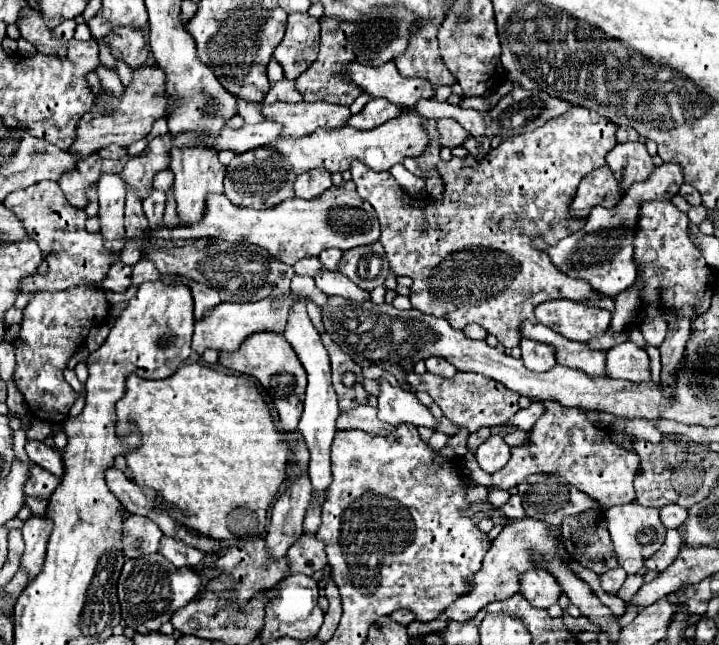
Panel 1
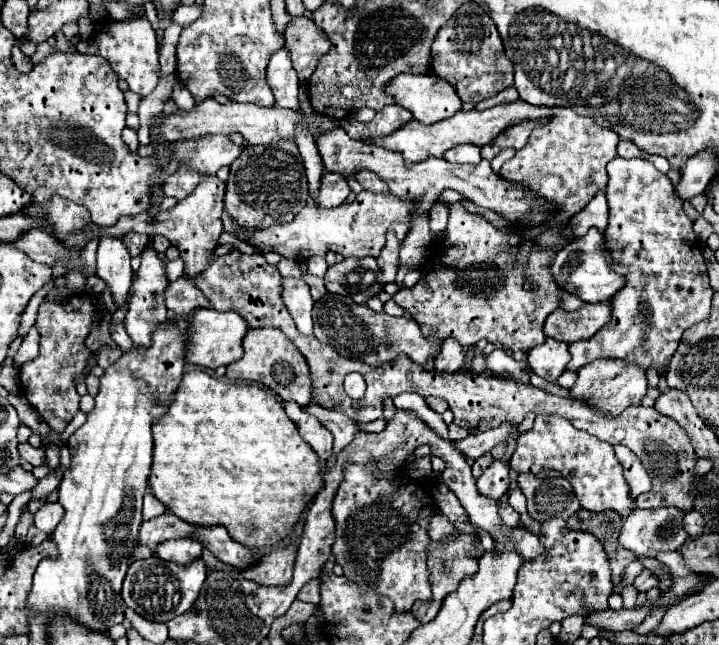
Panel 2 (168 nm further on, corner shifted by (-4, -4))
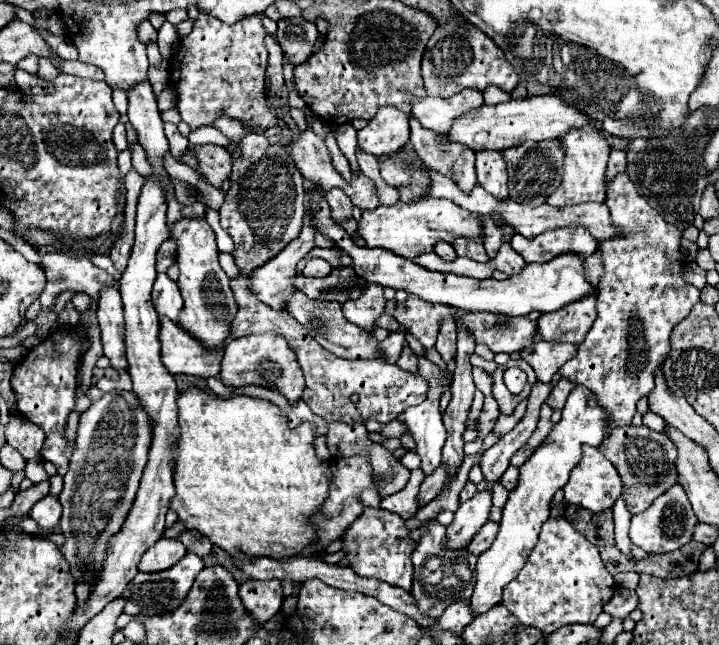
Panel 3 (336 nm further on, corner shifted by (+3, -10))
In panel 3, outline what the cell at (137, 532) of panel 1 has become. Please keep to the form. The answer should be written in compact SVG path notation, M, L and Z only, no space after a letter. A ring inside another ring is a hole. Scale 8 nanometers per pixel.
M186 530L184 534L180 534L178 540L188 548L188 552L194 552L194 554L198 554L202 558L212 552L212 542L206 536L202 536L200 532L196 532L196 530Z

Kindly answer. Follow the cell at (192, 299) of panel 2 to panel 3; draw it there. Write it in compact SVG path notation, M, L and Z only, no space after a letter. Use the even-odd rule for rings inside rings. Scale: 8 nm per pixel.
M166 274L156 276L152 288L152 304L158 316L168 316L170 320L178 320L178 312L182 308L182 296L178 286Z

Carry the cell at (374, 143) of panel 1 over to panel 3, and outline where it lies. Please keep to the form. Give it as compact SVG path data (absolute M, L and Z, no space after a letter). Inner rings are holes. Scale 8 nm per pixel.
M528 96L522 100L508 100L504 104L496 104L496 106L482 106L474 112L470 112L468 116L462 116L454 122L450 134L446 134L444 138L450 138L452 142L460 142L470 146L472 150L504 150L512 144L522 144L526 140L552 140L558 136L564 136L568 130L572 128L584 128L586 124L590 124L590 118L580 112L578 108L574 108L572 104L564 102L560 96Z

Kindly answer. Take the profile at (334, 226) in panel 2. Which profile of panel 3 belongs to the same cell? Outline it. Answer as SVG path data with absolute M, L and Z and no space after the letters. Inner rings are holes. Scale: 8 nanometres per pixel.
M424 198L416 204L398 202L392 208L378 206L372 212L364 212L362 220L358 222L358 236L366 240L368 248L384 248L398 256L414 260L424 252L432 252L438 242L454 244L458 238L484 240L484 230L480 216L460 208L452 200Z

